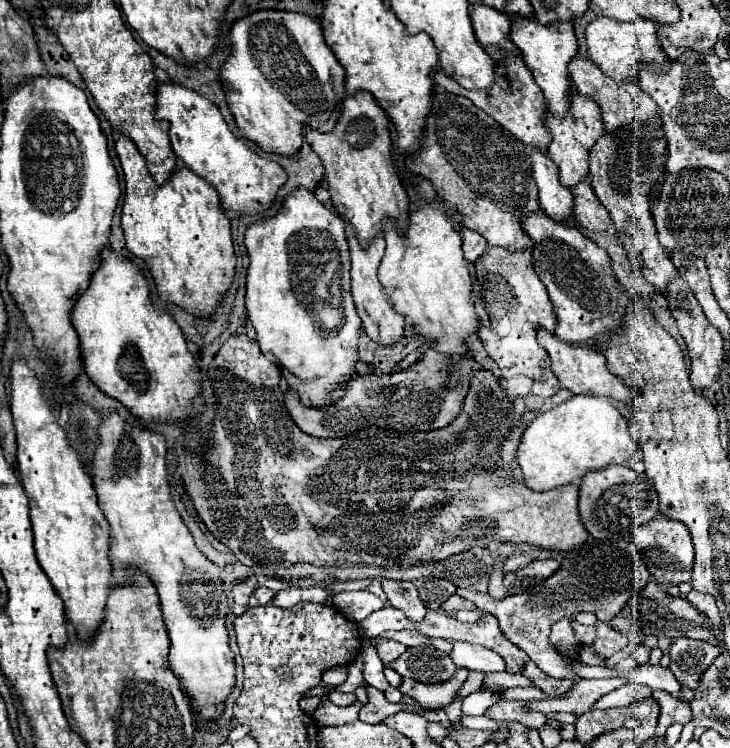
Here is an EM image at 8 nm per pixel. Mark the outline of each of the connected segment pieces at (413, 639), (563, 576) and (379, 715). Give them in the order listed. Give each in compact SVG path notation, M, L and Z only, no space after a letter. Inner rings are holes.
M398 631L398 633L382 633L378 635L378 639L392 639L392 641L400 641L406 647L410 647L410 645L424 645L428 637L424 637L418 631Z
M588 539L578 549L568 551L568 557L562 559L562 567L544 579L540 585L536 585L532 591L506 597L502 601L495 601L488 593L470 591L464 588L457 588L456 593L464 599L472 601L478 609L486 613L492 613L502 633L518 647L522 649L546 675L556 679L578 679L568 667L568 659L558 653L550 643L550 627L556 619L568 615L572 617L578 611L604 611L604 615L616 615L620 611L620 595L616 595L616 583L628 583L628 587L640 587L648 583L648 569L644 561L640 561L636 555L638 549L634 543L628 543L624 539L618 541L602 541L602 539Z
M366 685L366 693L368 693L368 703L362 705L360 715L358 715L358 719L364 721L364 723L372 723L372 725L380 723L386 717L390 717L390 715L394 715L394 713L404 709L402 703L390 703L384 697L382 691L378 691L378 689L370 687L370 685Z

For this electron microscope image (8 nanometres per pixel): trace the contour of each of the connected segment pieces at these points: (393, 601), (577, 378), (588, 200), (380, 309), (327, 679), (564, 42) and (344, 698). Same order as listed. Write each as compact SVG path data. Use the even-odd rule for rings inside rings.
M382 579L382 589L388 597L388 603L400 611L414 623L422 621L426 615L426 607L422 605L416 587L410 581L392 581L392 579Z
M544 329L538 331L538 343L546 349L546 353L550 355L550 369L554 371L554 375L558 377L560 385L568 391L572 391L574 395L596 395L596 397L610 397L614 401L620 401L624 405L632 405L632 401L628 401L630 397L630 389L624 385L624 381L616 375L612 375L606 369L606 357L602 353L596 353L590 347L572 347L566 345L564 341L560 341L556 335L546 333Z
M582 181L580 185L572 187L572 195L574 195L574 217L584 229L596 233L612 231L610 213L598 201L588 181Z
M346 223L346 239L348 239L348 245L350 245L350 253L352 253L352 269L350 269L350 275L352 275L352 297L354 297L358 315L362 319L364 333L372 341L376 341L378 345L384 345L384 347L398 345L400 339L402 339L402 331L404 331L404 317L398 315L396 311L392 311L390 303L386 301L384 287L378 281L378 265L382 261L384 247L386 247L384 237L376 235L376 239L372 239L370 247L362 249L358 239L356 239L356 235L354 235L354 231L352 231L352 227Z
M332 667L326 675L322 675L322 681L328 685L328 687L334 687L334 685L340 685L346 681L346 667Z
M512 15L510 21L512 21L510 37L514 45L522 51L524 63L530 67L534 81L542 89L548 103L548 111L552 111L552 115L564 115L564 111L568 111L568 91L572 91L572 81L568 79L568 63L578 53L578 43L574 37L572 23L566 21L566 23L542 25L536 19L516 17L516 15Z
M330 693L328 699L330 699L334 705L346 707L346 705L352 705L352 703L356 701L356 695L354 695L354 693Z

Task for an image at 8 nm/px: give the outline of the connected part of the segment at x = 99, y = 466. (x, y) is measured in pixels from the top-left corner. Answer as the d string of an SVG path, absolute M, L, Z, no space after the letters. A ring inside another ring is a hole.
M108 411L104 417L102 417L102 423L100 423L100 429L98 429L98 435L100 435L100 445L94 453L94 489L96 489L96 495L98 495L98 505L102 507L104 511L104 517L108 519L110 523L110 561L112 561L112 581L116 585L124 585L128 579L130 579L130 571L132 569L140 569L142 573L146 573L150 577L150 581L154 583L158 595L160 595L160 603L162 603L162 613L164 613L164 623L166 623L166 629L168 629L168 635L170 635L170 655L168 655L168 665L170 665L170 671L180 679L180 689L184 691L184 695L188 697L190 701L190 707L198 713L200 719L206 719L206 721L216 721L222 713L224 713L224 703L228 699L228 695L232 693L234 685L236 685L236 665L234 665L234 653L230 651L230 645L228 645L228 629L226 629L226 615L230 611L228 607L228 601L226 601L226 593L224 593L224 587L222 587L222 581L220 581L220 571L218 567L208 561L196 547L190 531L186 529L186 525L182 523L174 503L172 503L172 495L170 495L170 487L168 487L168 471L166 471L166 443L164 443L164 437L158 435L158 433L150 433L150 431L140 431L140 429L128 429L128 425L122 421L122 417L116 413L116 411Z

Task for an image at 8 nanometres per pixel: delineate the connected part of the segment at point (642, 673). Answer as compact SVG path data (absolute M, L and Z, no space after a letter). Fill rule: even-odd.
M638 665L636 669L626 671L626 673L620 673L620 675L628 675L632 681L644 683L644 685L648 685L650 689L664 689L664 691L668 691L672 697L676 697L678 701L686 703L686 699L682 699L682 695L680 695L682 685L674 679L674 675L670 673L670 669L664 669L664 667L660 667L660 665L658 665L658 667Z

